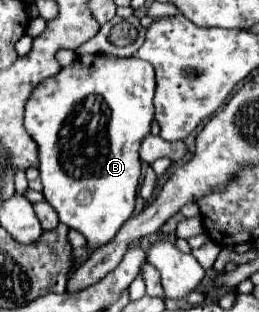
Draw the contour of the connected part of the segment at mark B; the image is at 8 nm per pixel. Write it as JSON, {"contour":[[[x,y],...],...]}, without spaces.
{"contour":[[[87,54],[75,58],[57,76],[41,82],[25,106],[25,128],[39,146],[43,194],[59,214],[59,220],[85,236],[85,248],[91,252],[109,244],[135,210],[141,178],[139,146],[155,120],[153,94],[155,72],[149,62],[137,58],[107,60],[105,54]]]}

